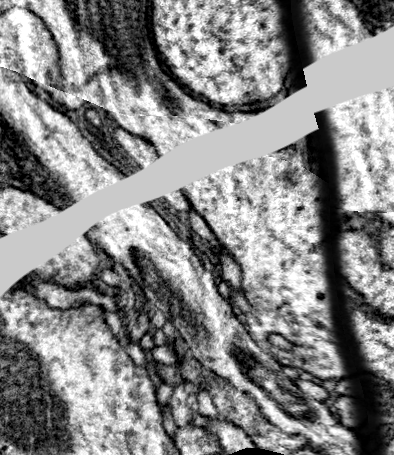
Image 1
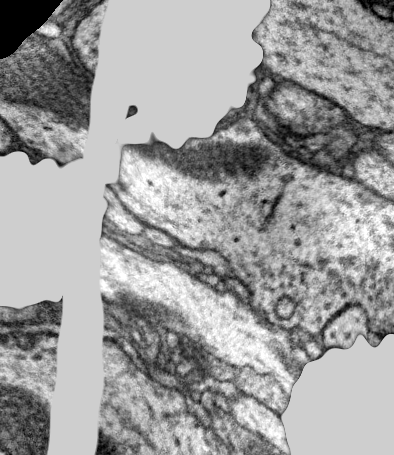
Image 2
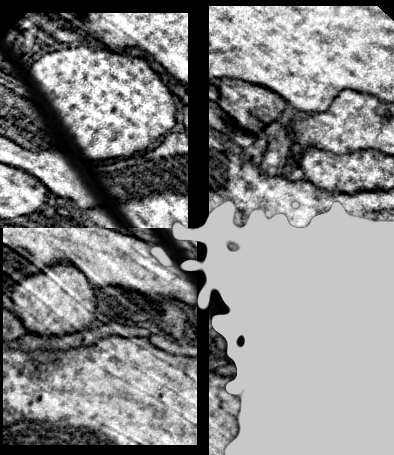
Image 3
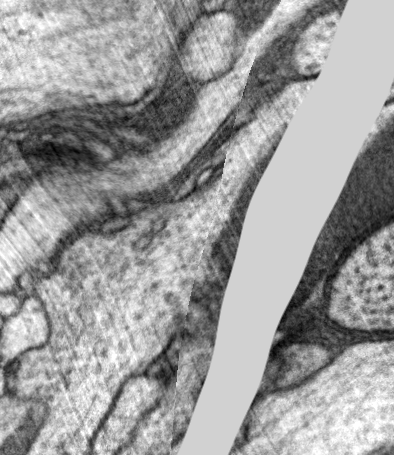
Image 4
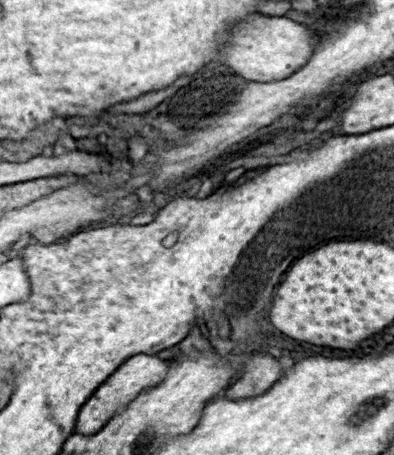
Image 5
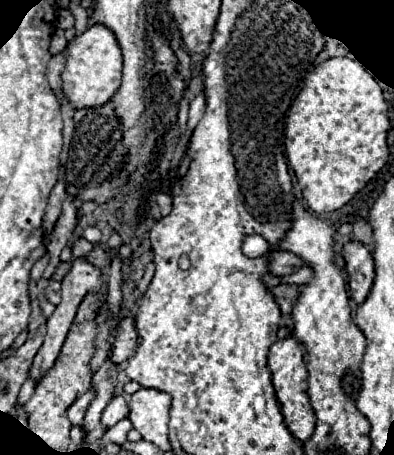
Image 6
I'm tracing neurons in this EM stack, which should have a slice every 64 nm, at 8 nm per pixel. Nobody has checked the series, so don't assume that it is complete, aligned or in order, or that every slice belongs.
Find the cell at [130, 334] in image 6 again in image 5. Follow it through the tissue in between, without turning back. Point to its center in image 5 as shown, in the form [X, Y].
[46, 235]

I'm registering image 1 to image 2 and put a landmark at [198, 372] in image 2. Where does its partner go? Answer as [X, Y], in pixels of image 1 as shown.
[176, 366]

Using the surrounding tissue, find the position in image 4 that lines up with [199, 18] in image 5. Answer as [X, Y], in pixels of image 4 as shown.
[160, 35]

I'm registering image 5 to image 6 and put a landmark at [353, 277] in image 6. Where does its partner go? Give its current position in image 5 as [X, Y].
[245, 382]

